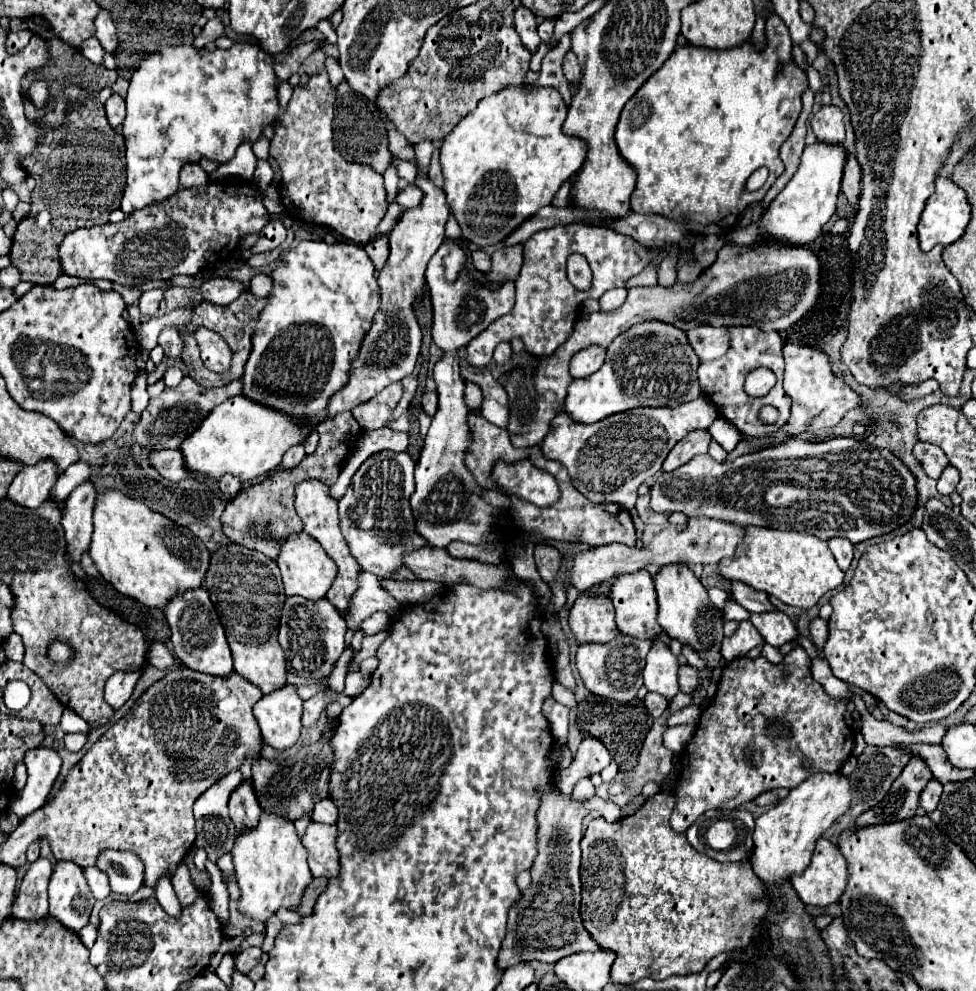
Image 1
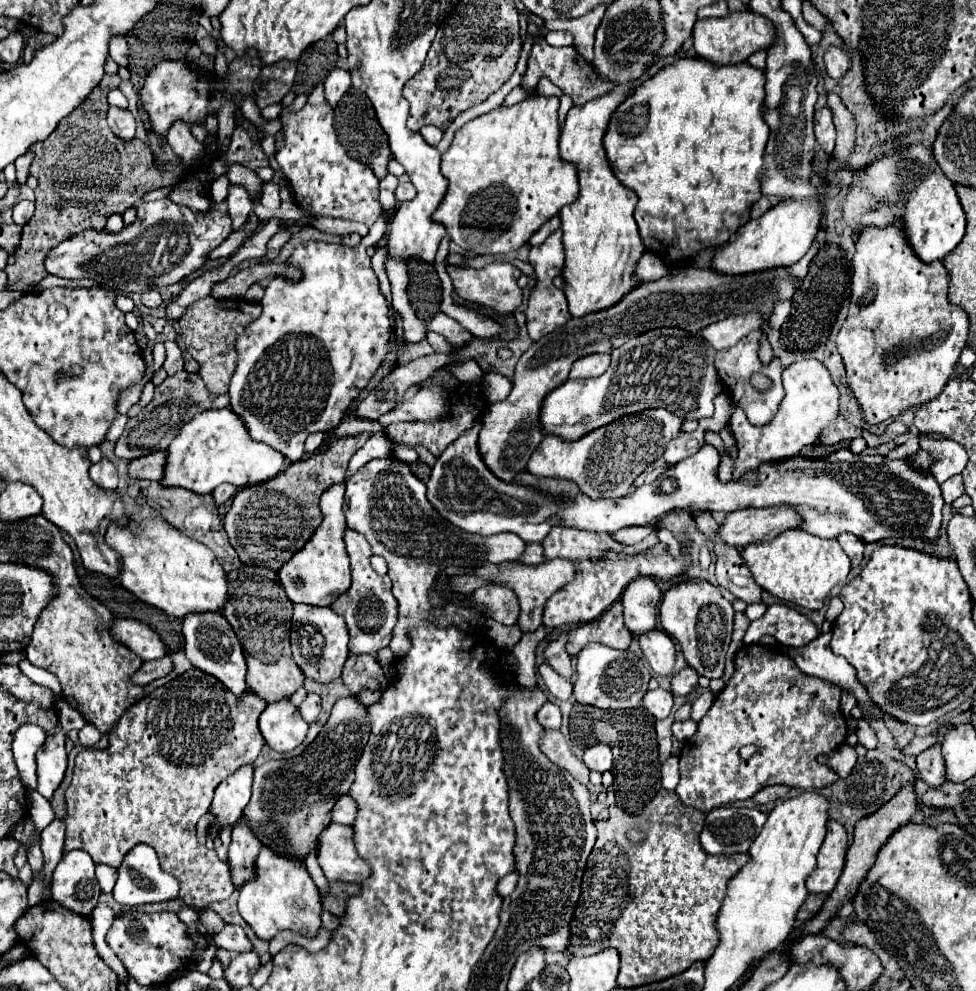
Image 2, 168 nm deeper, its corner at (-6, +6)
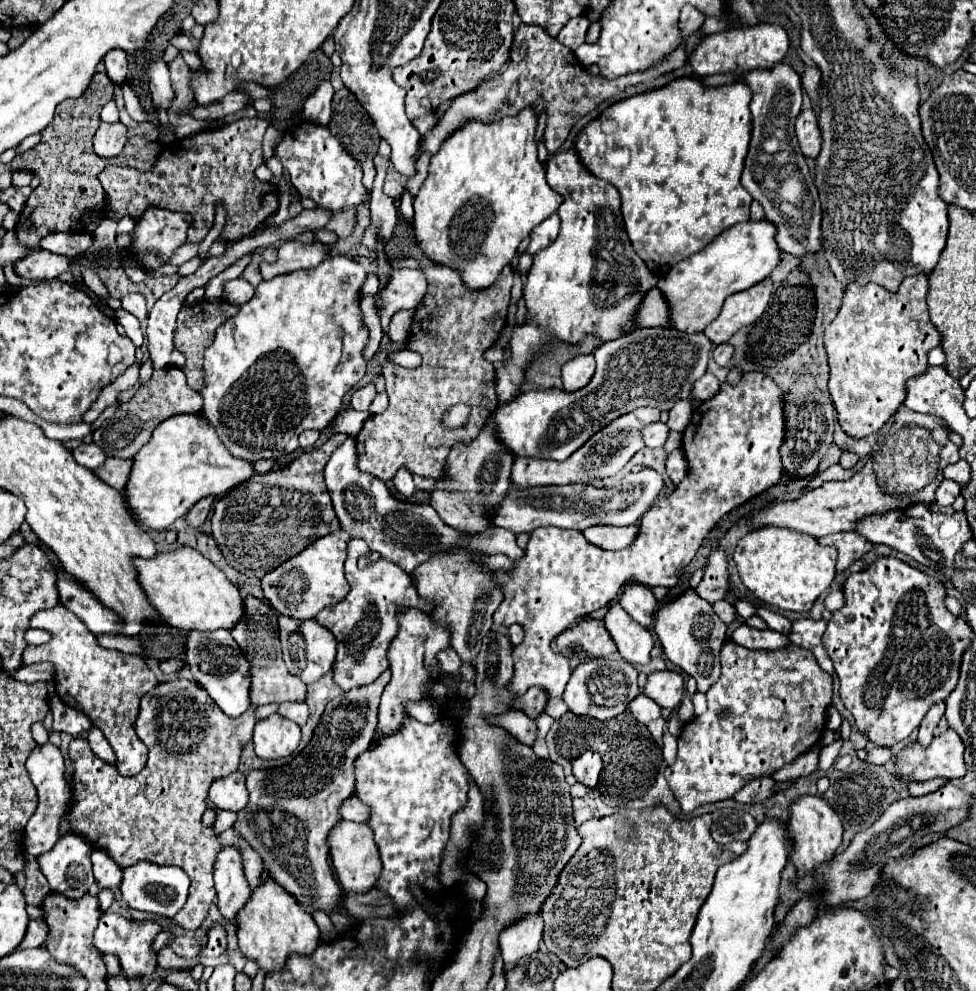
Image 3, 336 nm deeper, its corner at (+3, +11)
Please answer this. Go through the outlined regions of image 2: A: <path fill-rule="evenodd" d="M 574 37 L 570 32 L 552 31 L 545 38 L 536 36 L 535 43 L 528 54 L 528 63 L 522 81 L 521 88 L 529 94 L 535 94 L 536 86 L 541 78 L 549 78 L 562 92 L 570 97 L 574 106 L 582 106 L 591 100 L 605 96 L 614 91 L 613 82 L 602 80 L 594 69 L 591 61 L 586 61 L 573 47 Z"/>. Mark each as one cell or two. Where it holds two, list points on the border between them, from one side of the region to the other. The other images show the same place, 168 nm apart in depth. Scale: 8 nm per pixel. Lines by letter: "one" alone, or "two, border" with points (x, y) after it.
A: two, border (545, 38), (549, 44), (554, 46), (572, 46)

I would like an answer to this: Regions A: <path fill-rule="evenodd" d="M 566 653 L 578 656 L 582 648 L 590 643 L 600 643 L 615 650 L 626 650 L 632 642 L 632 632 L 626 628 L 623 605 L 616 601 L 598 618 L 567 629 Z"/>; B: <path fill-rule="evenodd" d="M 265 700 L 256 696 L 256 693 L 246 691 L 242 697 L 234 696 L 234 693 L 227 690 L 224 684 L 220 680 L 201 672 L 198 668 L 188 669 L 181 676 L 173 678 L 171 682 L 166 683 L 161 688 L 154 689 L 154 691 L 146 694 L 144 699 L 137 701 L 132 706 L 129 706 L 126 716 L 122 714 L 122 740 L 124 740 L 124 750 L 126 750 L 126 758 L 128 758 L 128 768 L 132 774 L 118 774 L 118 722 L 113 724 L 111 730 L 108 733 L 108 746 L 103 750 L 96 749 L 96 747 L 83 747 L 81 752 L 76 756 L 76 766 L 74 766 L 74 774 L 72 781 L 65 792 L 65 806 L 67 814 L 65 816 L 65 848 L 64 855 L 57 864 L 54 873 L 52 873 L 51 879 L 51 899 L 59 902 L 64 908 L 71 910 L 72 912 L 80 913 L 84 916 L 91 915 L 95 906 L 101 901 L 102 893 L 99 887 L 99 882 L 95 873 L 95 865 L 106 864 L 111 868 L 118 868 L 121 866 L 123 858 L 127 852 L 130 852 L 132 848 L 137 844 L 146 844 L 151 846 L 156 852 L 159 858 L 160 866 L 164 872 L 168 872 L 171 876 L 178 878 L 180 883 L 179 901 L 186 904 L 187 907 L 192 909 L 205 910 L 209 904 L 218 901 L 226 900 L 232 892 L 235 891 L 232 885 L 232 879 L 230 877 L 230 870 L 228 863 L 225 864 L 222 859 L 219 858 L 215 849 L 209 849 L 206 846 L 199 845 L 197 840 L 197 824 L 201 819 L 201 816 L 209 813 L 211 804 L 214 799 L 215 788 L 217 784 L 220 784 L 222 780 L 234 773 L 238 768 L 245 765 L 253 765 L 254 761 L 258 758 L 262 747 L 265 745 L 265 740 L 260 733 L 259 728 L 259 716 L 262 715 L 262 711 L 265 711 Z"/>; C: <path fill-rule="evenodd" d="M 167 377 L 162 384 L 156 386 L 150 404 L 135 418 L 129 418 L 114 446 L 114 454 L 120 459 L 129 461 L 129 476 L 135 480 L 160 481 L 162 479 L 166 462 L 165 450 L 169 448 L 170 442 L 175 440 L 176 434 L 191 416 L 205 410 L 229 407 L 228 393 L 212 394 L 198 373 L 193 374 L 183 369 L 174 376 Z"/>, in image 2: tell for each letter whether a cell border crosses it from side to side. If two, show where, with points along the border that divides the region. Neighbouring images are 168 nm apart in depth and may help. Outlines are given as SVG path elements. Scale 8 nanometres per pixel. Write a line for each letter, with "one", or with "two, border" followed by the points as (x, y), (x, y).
A: one
B: two, border (65, 852), (72, 849), (82, 849), (95, 864)
C: two, border (164, 451), (154, 451), (129, 461)

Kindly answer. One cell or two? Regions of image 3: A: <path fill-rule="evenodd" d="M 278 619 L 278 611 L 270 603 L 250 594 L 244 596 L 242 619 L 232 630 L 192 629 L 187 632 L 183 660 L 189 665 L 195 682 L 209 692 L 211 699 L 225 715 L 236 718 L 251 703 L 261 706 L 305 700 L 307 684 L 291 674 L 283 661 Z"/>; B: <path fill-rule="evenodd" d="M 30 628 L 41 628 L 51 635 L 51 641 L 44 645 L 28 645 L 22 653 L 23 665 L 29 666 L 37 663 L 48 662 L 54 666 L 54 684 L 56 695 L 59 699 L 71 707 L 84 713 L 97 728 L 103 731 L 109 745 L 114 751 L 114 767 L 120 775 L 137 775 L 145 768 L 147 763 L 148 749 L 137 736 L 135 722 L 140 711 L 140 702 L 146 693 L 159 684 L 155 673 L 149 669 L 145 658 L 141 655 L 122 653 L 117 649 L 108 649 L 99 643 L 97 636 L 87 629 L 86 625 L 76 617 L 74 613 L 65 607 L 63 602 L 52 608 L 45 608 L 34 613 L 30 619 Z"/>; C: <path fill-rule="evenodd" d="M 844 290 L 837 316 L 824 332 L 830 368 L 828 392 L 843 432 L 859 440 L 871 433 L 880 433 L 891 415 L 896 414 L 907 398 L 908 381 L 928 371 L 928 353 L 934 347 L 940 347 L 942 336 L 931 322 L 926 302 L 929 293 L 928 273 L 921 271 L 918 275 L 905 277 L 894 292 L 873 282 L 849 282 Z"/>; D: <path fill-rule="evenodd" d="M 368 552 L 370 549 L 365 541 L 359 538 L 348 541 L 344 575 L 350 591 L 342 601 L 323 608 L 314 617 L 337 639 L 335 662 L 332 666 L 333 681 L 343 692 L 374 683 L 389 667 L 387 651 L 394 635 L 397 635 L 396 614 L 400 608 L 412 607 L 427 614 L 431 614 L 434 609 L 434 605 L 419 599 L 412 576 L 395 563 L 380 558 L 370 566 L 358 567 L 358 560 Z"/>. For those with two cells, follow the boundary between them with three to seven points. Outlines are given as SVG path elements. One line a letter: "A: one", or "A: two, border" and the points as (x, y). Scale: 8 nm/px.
A: two, border (230, 630), (230, 636), (249, 665), (248, 697), (251, 702)
B: one
C: one
D: one

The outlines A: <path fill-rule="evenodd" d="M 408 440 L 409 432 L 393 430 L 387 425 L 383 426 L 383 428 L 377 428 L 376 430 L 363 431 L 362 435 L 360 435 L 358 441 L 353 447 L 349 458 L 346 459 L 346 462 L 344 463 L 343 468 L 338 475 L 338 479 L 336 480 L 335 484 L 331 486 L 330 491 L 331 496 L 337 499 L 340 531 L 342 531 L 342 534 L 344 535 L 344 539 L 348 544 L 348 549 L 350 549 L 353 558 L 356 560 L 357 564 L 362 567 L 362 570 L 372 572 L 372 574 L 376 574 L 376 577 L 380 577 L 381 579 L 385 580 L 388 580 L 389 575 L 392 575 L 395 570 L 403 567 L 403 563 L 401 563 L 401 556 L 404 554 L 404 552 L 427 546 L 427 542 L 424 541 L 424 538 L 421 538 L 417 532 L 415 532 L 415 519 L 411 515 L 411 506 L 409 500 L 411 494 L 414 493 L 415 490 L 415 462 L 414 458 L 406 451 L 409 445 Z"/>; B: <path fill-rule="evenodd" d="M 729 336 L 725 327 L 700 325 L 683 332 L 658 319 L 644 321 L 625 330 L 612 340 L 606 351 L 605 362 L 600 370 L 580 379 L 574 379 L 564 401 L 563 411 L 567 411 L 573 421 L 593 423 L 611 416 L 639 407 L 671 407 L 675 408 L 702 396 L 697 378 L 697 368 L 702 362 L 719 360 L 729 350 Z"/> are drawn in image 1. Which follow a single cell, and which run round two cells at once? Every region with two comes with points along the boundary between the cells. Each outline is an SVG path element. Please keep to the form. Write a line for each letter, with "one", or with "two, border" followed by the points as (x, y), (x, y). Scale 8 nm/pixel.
A: two, border (405, 451), (386, 448), (374, 452), (351, 476), (350, 483), (339, 501)
B: two, border (685, 333), (687, 342), (700, 363)

